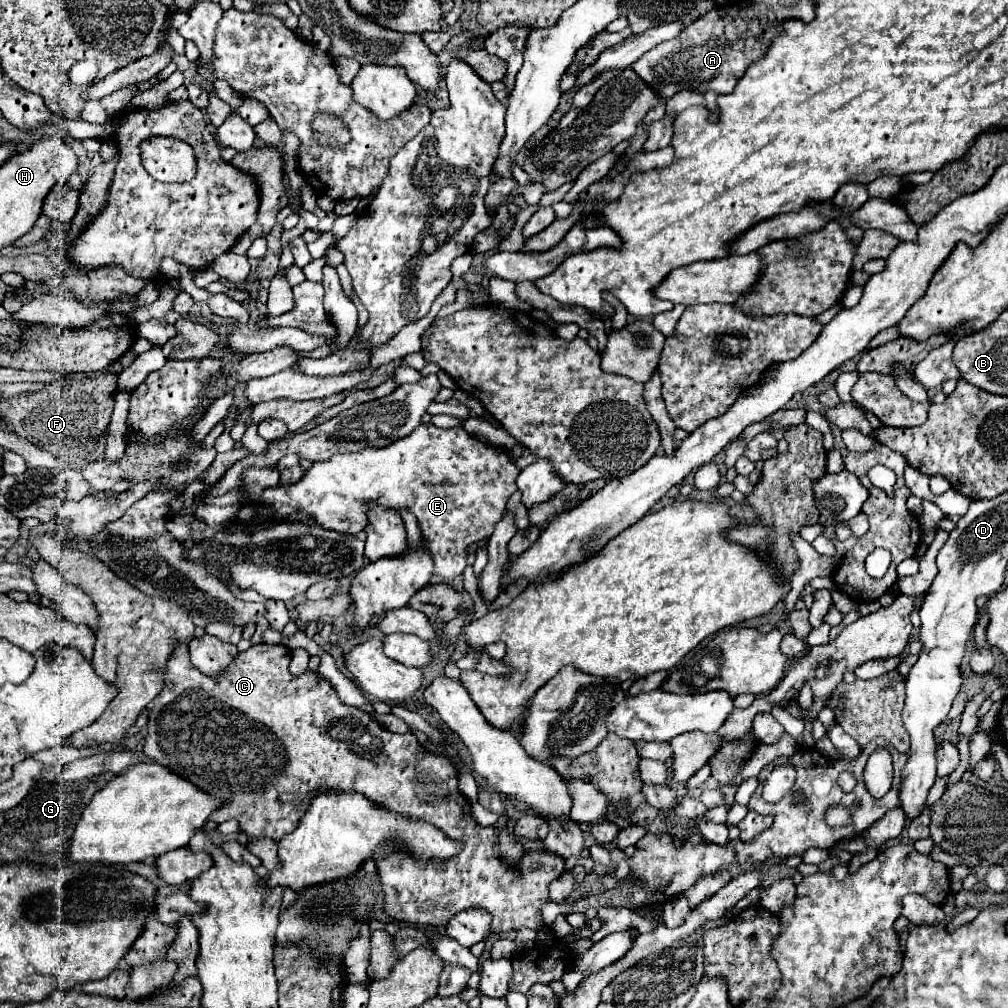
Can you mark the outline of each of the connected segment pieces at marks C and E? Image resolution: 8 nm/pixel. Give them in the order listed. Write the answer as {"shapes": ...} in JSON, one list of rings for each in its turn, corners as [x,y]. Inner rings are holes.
{"shapes":[[[[259,643],[245,653],[239,653],[233,665],[229,665],[229,671],[221,677],[205,677],[191,665],[187,645],[175,647],[167,661],[165,687],[147,705],[149,723],[143,747],[145,755],[175,775],[191,781],[207,795],[219,797],[221,807],[209,815],[209,821],[223,823],[227,819],[237,819],[241,831],[249,837],[269,837],[279,841],[283,835],[291,833],[305,815],[305,799],[310,799],[311,804],[311,799],[319,793],[359,791],[377,807],[405,813],[413,821],[427,821],[449,835],[449,839],[463,843],[463,851],[447,861],[417,861],[411,851],[401,847],[391,851],[381,851],[379,847],[379,851],[375,851],[381,853],[375,857],[375,863],[385,891],[385,913],[391,919],[443,927],[455,913],[475,907],[491,913],[493,935],[525,927],[533,931],[543,929],[541,907],[549,901],[551,881],[565,873],[565,859],[545,849],[537,849],[525,851],[515,867],[507,867],[505,859],[497,857],[493,851],[497,842],[494,827],[479,827],[475,823],[471,817],[471,803],[457,787],[457,769],[447,757],[427,751],[413,733],[391,733],[365,711],[345,705],[335,687],[317,673],[305,671],[301,677],[293,677],[287,669],[289,659],[291,655],[285,645]]],[[[423,423],[413,435],[385,449],[363,449],[359,453],[345,453],[323,463],[313,463],[299,483],[265,489],[263,501],[269,505],[267,509],[255,511],[243,507],[237,517],[241,521],[259,523],[273,517],[297,521],[297,511],[305,511],[313,515],[321,527],[357,535],[367,525],[365,509],[369,505],[379,503],[393,509],[409,507],[417,515],[429,553],[435,559],[433,573],[451,583],[467,565],[467,547],[493,533],[493,525],[501,519],[507,499],[517,491],[517,475],[519,469],[505,451],[469,437],[463,427],[439,429],[433,423]]]]}

